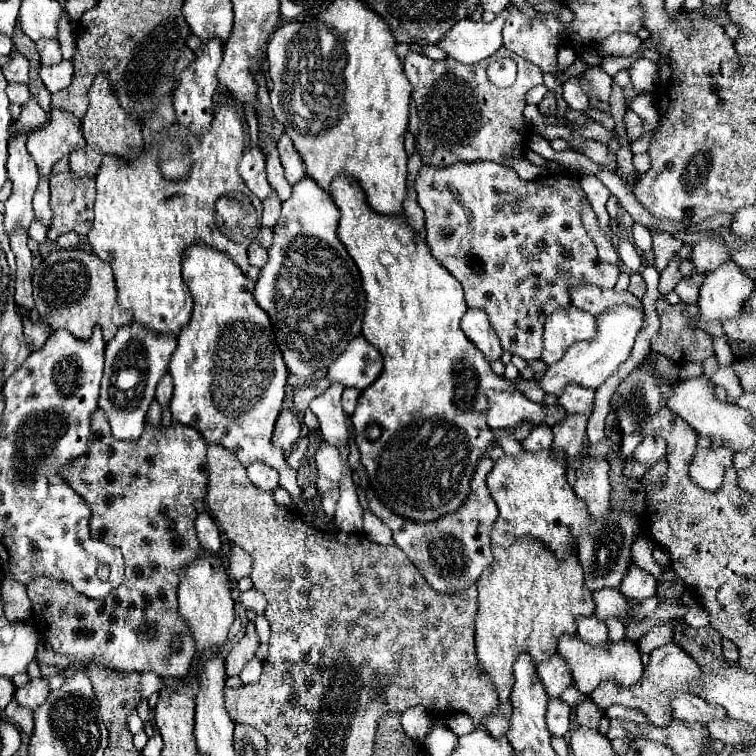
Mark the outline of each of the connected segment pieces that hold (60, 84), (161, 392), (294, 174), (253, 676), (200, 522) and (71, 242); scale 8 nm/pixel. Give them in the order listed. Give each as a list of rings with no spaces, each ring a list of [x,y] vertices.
[[[63,60],[55,66],[41,66],[39,70],[39,76],[45,84],[45,88],[49,92],[57,92],[57,90],[63,90],[71,84],[71,78],[73,78],[73,62],[71,60]]]
[[[165,374],[165,376],[159,380],[159,384],[157,384],[155,399],[159,400],[159,402],[161,402],[161,406],[165,408],[165,406],[170,403],[172,395],[173,380],[171,380],[171,376],[169,376],[169,374]]]
[[[281,136],[281,140],[277,142],[277,150],[279,150],[279,156],[281,156],[281,164],[285,168],[285,178],[289,180],[289,184],[297,184],[301,182],[301,178],[307,176],[307,168],[301,160],[301,154],[295,152],[293,148],[293,142],[289,140],[289,136]]]
[[[253,658],[253,660],[243,668],[243,672],[239,674],[239,678],[241,678],[243,684],[253,684],[253,682],[259,680],[259,676],[261,676],[261,660],[257,660],[257,658]]]
[[[201,512],[197,516],[195,530],[197,530],[197,536],[199,536],[201,546],[207,552],[219,552],[219,548],[221,548],[221,536],[219,536],[219,528],[217,528],[217,524],[211,518],[209,512]]]
[[[68,232],[60,236],[57,244],[63,249],[75,248],[80,243],[80,236],[76,232]]]

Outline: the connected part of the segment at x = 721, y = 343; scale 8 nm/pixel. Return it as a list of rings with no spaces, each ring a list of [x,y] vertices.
[[[725,336],[713,338],[713,348],[715,348],[715,356],[717,356],[721,366],[727,366],[727,364],[733,362],[733,356],[731,356],[731,350],[729,350],[729,344],[727,344]]]

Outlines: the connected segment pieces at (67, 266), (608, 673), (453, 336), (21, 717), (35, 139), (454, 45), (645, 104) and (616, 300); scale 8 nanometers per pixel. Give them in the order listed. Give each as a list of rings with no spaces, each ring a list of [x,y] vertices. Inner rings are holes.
[[[85,250],[51,252],[33,272],[33,296],[41,320],[45,320],[53,330],[69,330],[79,340],[87,340],[93,326],[99,324],[103,328],[105,342],[109,342],[119,326],[133,320],[133,312],[125,312],[117,304],[117,284],[109,264]]]
[[[565,634],[559,640],[557,652],[569,662],[569,668],[571,668],[571,674],[573,674],[573,684],[583,694],[591,694],[599,686],[599,682],[603,682],[603,680],[617,680],[623,686],[631,686],[643,674],[643,664],[641,664],[639,648],[631,640],[609,642],[609,644],[601,644],[599,648],[593,648],[591,644],[585,644],[577,634],[575,636]]]
[[[345,172],[337,174],[329,194],[341,210],[337,236],[363,276],[363,290],[367,294],[363,336],[379,348],[383,356],[381,376],[361,392],[357,410],[351,416],[361,462],[369,474],[371,488],[383,504],[409,520],[431,522],[461,506],[469,494],[469,482],[477,460],[495,442],[495,436],[485,422],[487,398],[483,392],[515,390],[515,386],[504,377],[493,374],[485,356],[465,340],[465,334],[459,328],[459,320],[467,310],[461,282],[433,260],[429,244],[415,236],[405,214],[375,212],[367,204],[359,182]],[[373,424],[381,428],[381,436],[377,440],[367,440],[365,428]]]
[[[15,698],[7,704],[5,708],[5,714],[15,722],[17,728],[21,728],[25,734],[31,734],[33,732],[33,710],[29,708],[21,708]]]
[[[51,110],[45,128],[27,136],[27,150],[39,166],[39,172],[49,176],[57,160],[67,156],[73,148],[85,144],[81,132],[81,118],[65,110]]]
[[[499,14],[493,22],[473,22],[473,20],[459,20],[447,32],[445,40],[439,44],[451,58],[463,64],[477,64],[489,56],[493,56],[503,40],[501,28],[505,22],[505,14]]]
[[[643,94],[643,96],[637,96],[637,102],[635,102],[635,113],[637,113],[644,121],[645,136],[653,134],[655,128],[657,128],[657,122],[659,122],[659,114],[657,114],[657,108],[653,104],[653,98],[651,94]]]
[[[581,284],[577,288],[573,288],[573,292],[569,292],[571,302],[581,308],[587,310],[593,316],[599,316],[601,312],[609,310],[615,304],[631,304],[631,306],[639,306],[639,298],[635,298],[631,292],[617,292],[617,290],[603,290],[591,284]]]

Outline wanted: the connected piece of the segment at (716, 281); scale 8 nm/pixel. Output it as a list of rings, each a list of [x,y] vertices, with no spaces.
[[[733,260],[721,264],[713,272],[707,272],[697,302],[699,318],[693,320],[693,326],[709,320],[723,322],[727,318],[735,318],[751,292],[753,280],[745,276]]]

